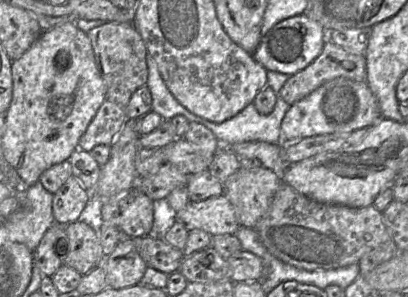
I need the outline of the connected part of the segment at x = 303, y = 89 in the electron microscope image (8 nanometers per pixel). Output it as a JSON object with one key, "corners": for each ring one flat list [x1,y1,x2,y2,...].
{"corners":[[328,41,313,62,288,78,278,95,292,105,336,78,366,81,366,58]]}

